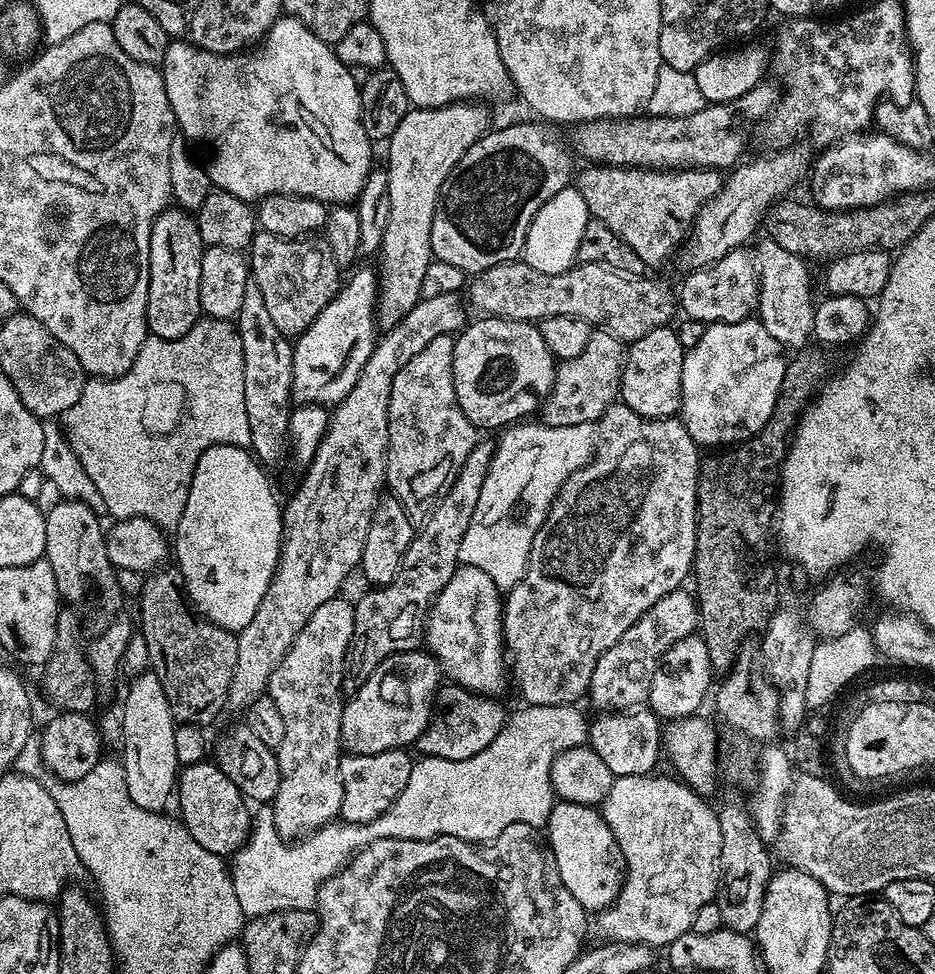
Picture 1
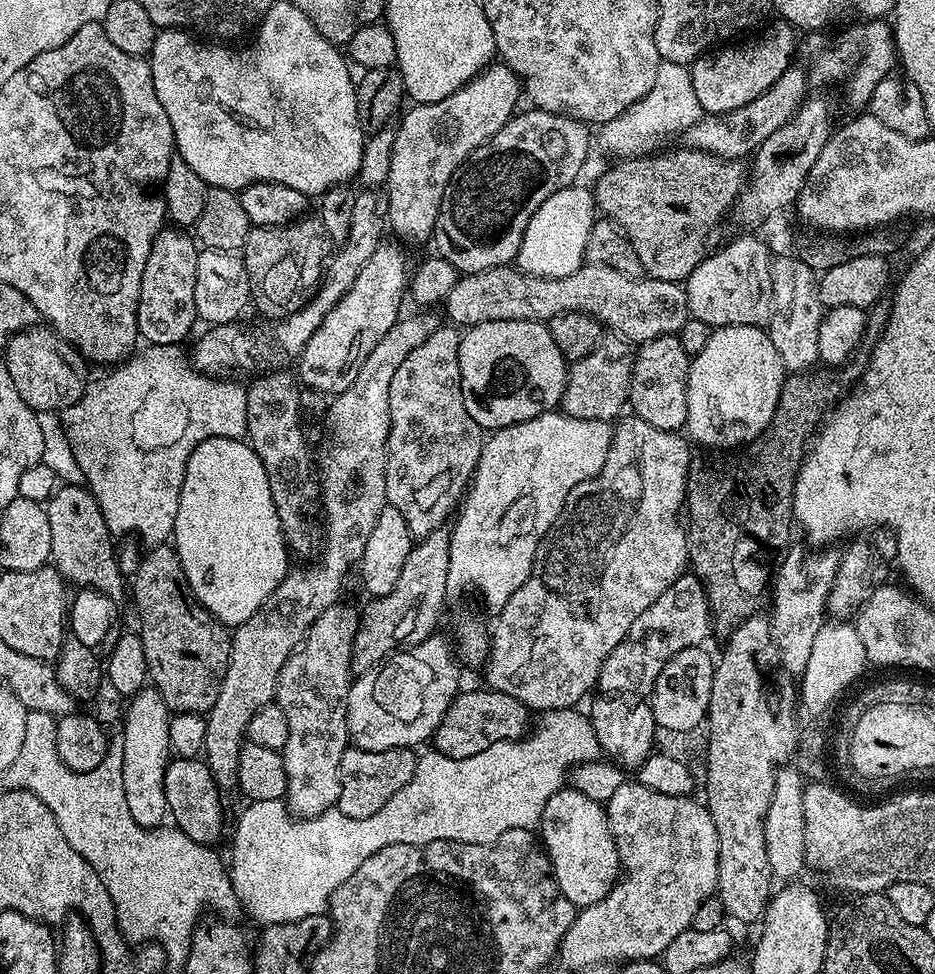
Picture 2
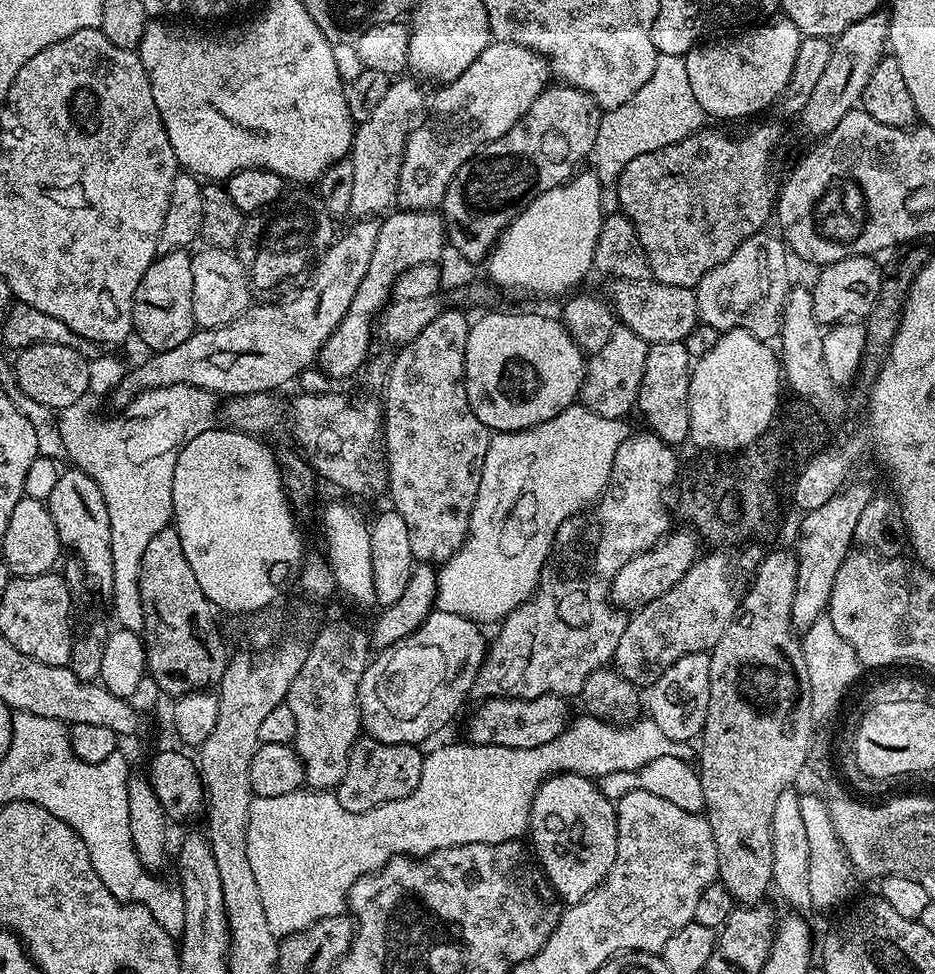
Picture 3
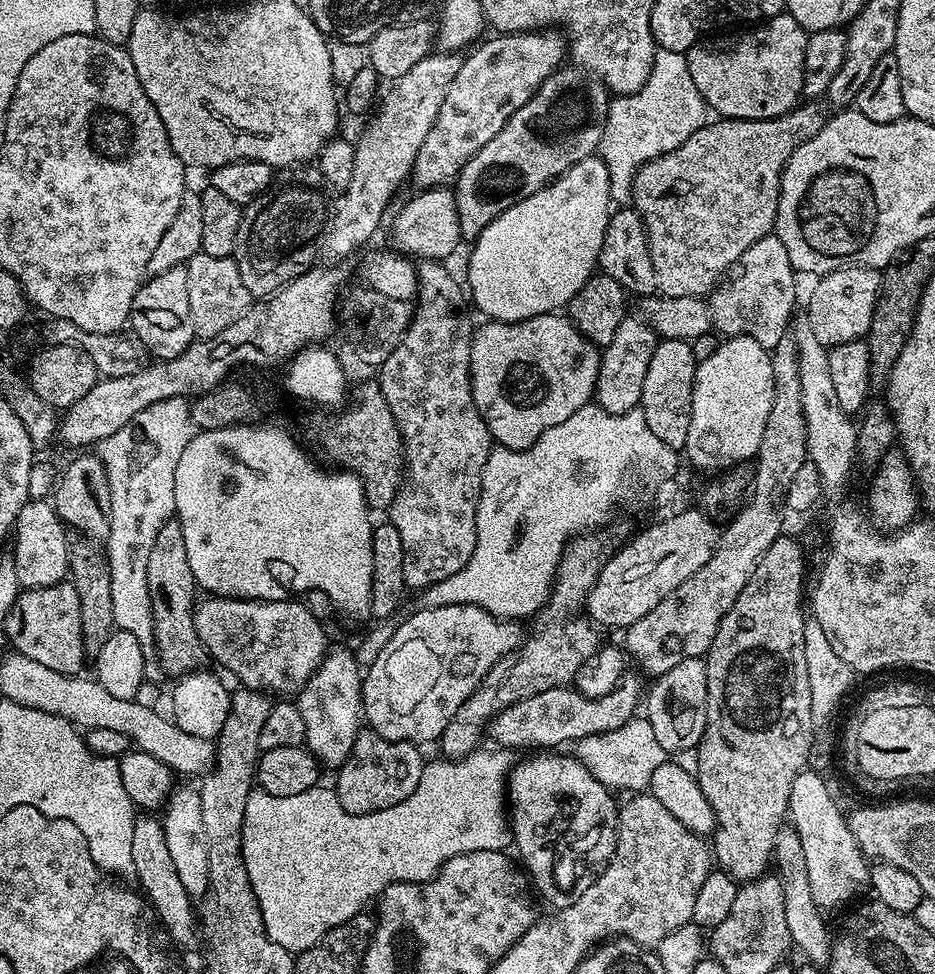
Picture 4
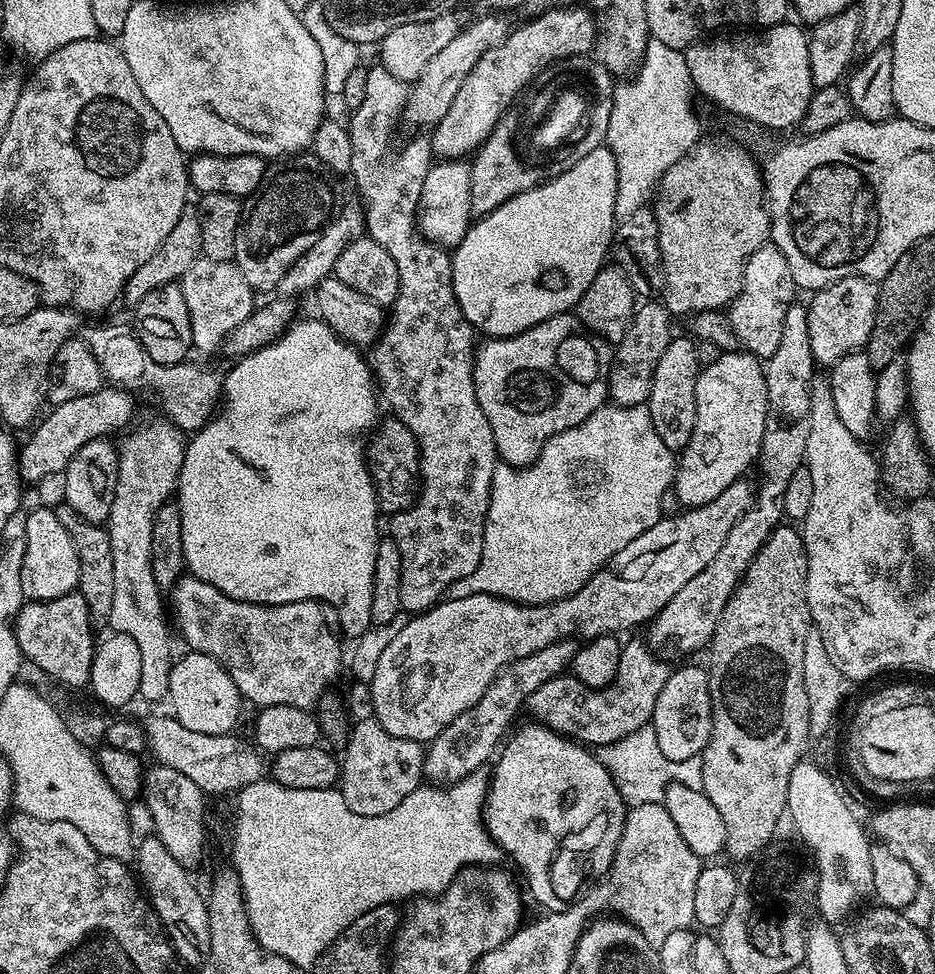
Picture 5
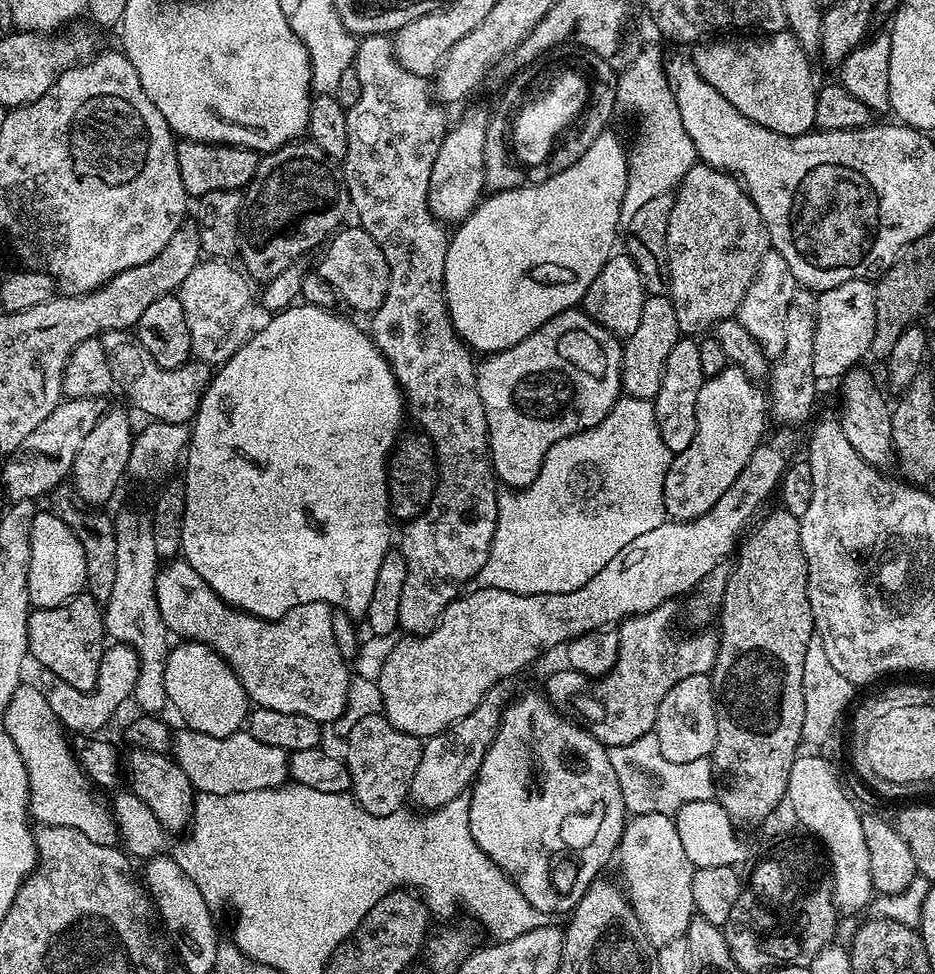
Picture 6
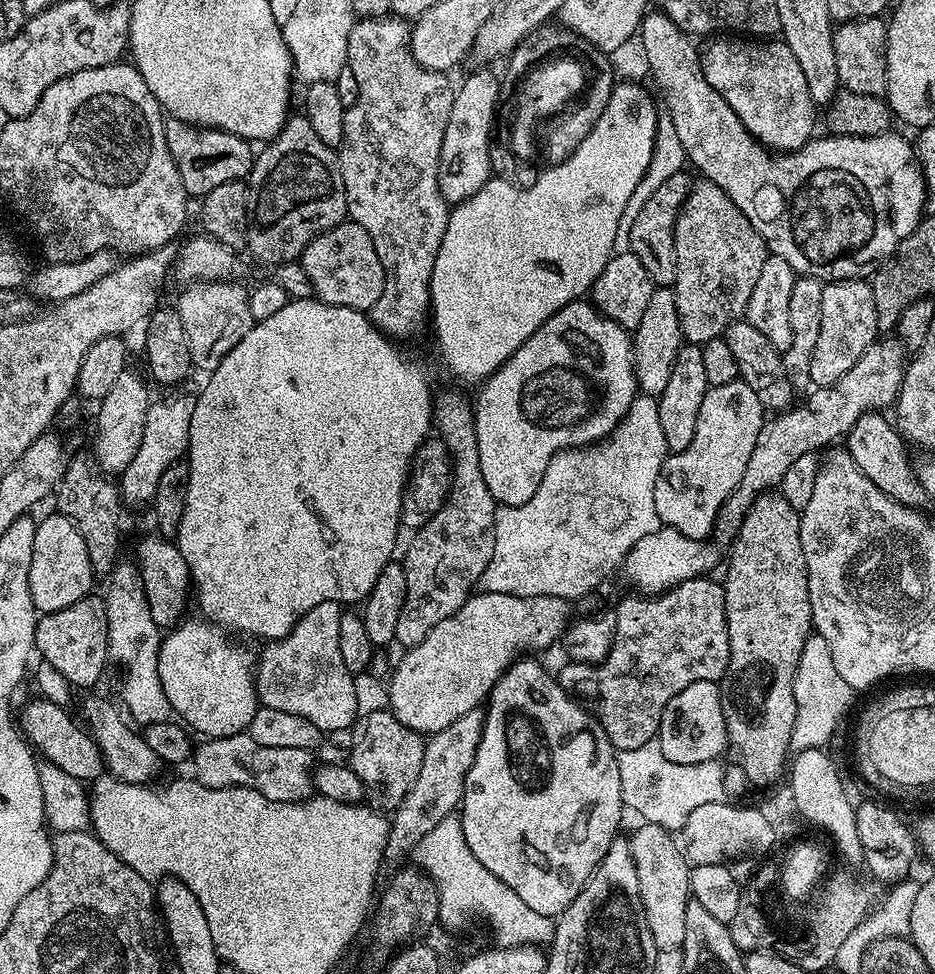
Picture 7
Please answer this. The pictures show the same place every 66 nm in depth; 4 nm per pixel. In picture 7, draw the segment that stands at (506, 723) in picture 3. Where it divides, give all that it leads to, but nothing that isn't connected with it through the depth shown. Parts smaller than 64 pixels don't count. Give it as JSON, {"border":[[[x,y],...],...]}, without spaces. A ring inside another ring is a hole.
{"border":[[[697,578],[687,580],[658,596],[628,594],[614,609],[616,625],[614,642],[607,660],[601,664],[573,664],[564,662],[558,671],[560,685],[575,696],[591,712],[608,736],[612,747],[625,752],[644,746],[657,739],[660,719],[666,710],[666,702],[674,694],[682,694],[686,686],[703,680],[720,681],[730,662],[730,638],[726,622],[724,586],[719,579]]]}

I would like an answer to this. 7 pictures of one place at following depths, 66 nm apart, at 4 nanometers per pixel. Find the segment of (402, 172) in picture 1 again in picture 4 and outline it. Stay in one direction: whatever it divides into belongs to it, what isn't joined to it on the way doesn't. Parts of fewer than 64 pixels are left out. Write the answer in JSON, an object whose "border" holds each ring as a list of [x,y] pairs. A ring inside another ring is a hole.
{"border":[[[559,31],[510,32],[493,37],[493,40],[477,43],[467,53],[469,56],[461,59],[458,74],[454,82],[450,82],[446,102],[442,102],[442,110],[438,110],[438,118],[434,126],[430,126],[422,150],[418,150],[418,158],[414,158],[410,180],[417,184],[417,189],[439,188],[455,181],[466,162],[470,162],[470,158],[506,126],[508,119],[530,102],[542,82],[565,63],[566,40]]]}

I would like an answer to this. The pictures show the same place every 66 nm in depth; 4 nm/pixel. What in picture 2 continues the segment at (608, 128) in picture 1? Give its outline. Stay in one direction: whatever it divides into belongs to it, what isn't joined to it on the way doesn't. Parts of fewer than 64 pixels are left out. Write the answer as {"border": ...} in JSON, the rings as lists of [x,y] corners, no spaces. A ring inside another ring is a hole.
{"border":[[[790,66],[782,74],[782,78],[778,78],[778,82],[774,82],[774,86],[766,90],[766,94],[758,94],[754,102],[746,102],[746,106],[738,106],[738,110],[705,114],[683,133],[683,143],[689,148],[697,148],[727,160],[751,157],[756,148],[762,146],[762,142],[766,142],[770,134],[774,134],[774,130],[790,122],[790,118],[800,109],[809,92],[810,81],[807,71],[803,67]]]}

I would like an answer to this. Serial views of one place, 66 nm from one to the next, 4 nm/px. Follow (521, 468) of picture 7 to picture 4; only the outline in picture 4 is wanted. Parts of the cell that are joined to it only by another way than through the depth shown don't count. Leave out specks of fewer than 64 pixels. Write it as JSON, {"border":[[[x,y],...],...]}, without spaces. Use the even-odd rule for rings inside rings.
{"border":[[[547,312],[522,322],[507,324],[501,320],[484,322],[475,329],[470,350],[470,374],[472,397],[478,406],[478,414],[486,422],[489,434],[499,447],[510,450],[526,450],[538,442],[538,438],[550,426],[566,422],[574,410],[593,403],[600,369],[601,349],[590,343],[573,326],[567,315]]]}

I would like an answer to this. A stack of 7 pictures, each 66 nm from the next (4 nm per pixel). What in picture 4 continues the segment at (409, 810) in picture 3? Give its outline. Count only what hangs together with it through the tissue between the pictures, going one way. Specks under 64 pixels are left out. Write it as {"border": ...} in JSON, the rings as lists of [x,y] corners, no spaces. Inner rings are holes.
{"border":[[[644,716],[633,717],[618,730],[586,738],[575,745],[574,752],[587,768],[595,769],[598,782],[602,782],[609,790],[629,788],[629,793],[632,794],[645,791],[649,787],[651,775],[666,756],[662,750],[659,733]],[[477,750],[463,758],[439,758],[425,763],[414,794],[398,806],[374,814],[355,816],[342,810],[331,787],[317,786],[302,794],[275,796],[253,791],[246,802],[244,819],[244,861],[262,910],[266,934],[287,952],[299,954],[327,937],[330,930],[365,911],[386,890],[398,882],[422,884],[432,879],[450,858],[478,850],[505,851],[513,843],[506,823],[506,789],[514,767],[508,750]]]}

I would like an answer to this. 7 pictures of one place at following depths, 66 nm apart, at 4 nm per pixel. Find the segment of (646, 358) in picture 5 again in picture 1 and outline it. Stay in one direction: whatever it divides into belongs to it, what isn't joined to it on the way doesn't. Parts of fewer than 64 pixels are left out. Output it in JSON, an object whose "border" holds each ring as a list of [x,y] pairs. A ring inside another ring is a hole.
{"border":[[[593,331],[586,350],[578,358],[562,360],[556,366],[556,381],[542,405],[543,423],[550,426],[595,425],[609,406],[617,403],[622,382],[626,344],[611,331]]]}

